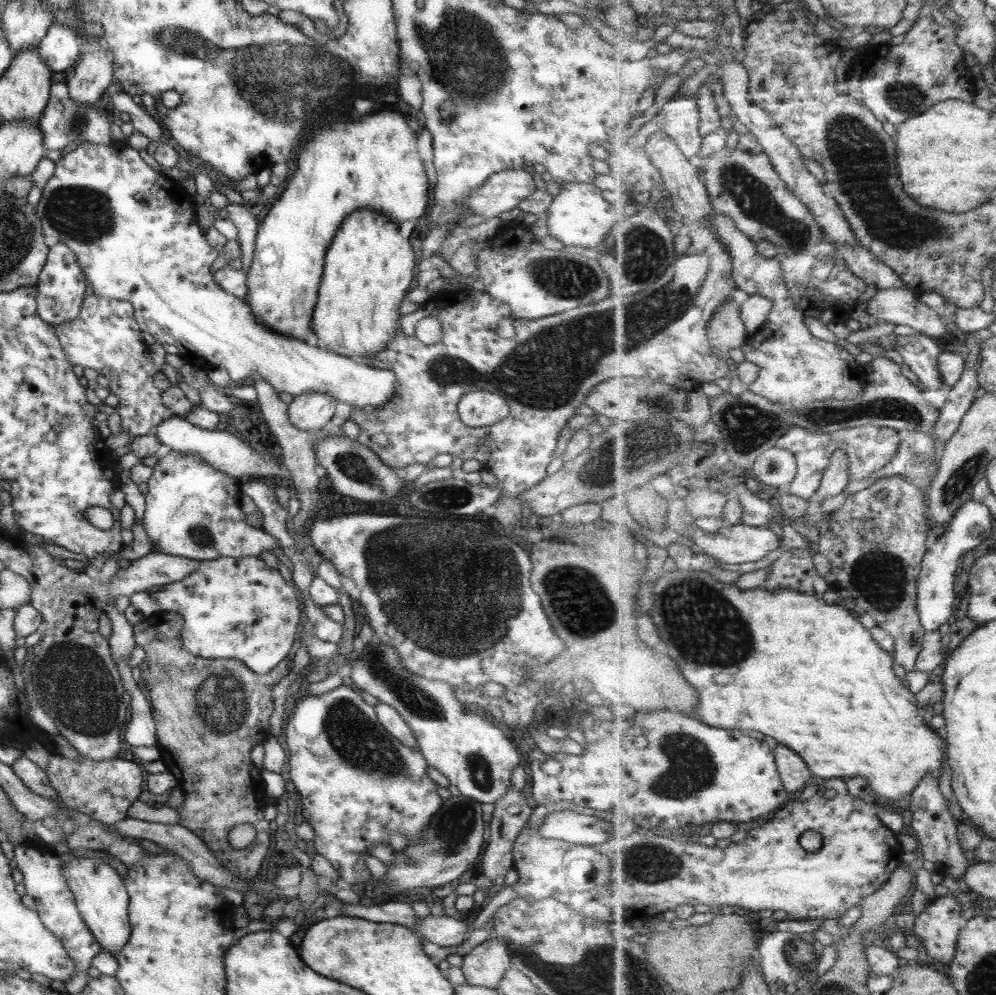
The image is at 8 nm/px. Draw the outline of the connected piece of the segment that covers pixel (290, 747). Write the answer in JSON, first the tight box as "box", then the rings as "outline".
{"box":[284,682,443,884],"outline":[[[347,682],[321,695],[305,694],[298,699],[293,717],[289,719],[285,726],[284,734],[286,740],[285,746],[287,746],[287,752],[289,752],[289,760],[287,762],[289,770],[287,770],[287,774],[289,775],[289,780],[291,780],[290,789],[294,789],[300,796],[301,814],[305,818],[304,821],[311,827],[312,840],[310,847],[314,848],[315,853],[323,856],[338,872],[340,879],[347,882],[347,884],[361,884],[361,882],[369,882],[372,879],[369,870],[365,867],[363,856],[370,854],[371,848],[373,848],[376,842],[389,844],[389,836],[392,833],[397,834],[397,832],[403,834],[407,840],[418,836],[426,828],[432,816],[441,806],[443,799],[435,791],[437,785],[428,775],[427,764],[420,751],[401,744],[396,738],[389,735],[381,724],[379,724],[379,721],[377,721],[376,713],[372,709],[372,706],[367,705],[359,696],[358,691]]]}

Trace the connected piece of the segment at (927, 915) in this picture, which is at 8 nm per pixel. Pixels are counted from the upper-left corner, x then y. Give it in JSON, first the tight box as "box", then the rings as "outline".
{"box":[914,894,963,964],"outline":[[[950,894],[934,898],[923,914],[914,918],[914,936],[923,943],[926,954],[940,963],[950,964],[961,935],[963,906]]]}

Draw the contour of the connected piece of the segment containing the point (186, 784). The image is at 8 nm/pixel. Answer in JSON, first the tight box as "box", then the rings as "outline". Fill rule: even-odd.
{"box":[132,610,290,880],"outline":[[[160,610],[144,616],[132,626],[134,643],[144,650],[144,659],[138,664],[142,697],[147,697],[151,707],[159,758],[164,762],[166,771],[177,780],[184,796],[184,801],[174,808],[178,814],[178,823],[198,836],[223,868],[247,880],[255,876],[259,862],[265,858],[269,848],[268,822],[263,819],[267,800],[261,789],[261,770],[249,760],[249,751],[271,735],[267,725],[274,708],[271,688],[289,672],[290,667],[287,667],[285,658],[267,674],[257,675],[235,659],[215,660],[193,656],[183,648],[180,636],[182,624],[181,615]],[[245,823],[250,823],[255,830],[251,846],[243,850],[233,849],[227,841],[227,834],[235,824]]]}

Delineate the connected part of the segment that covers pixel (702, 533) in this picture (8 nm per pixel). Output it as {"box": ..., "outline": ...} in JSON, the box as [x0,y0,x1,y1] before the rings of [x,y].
{"box":[683,523,781,565],"outline":[[[745,523],[728,524],[719,532],[707,532],[697,524],[693,524],[692,533],[683,535],[694,542],[694,549],[701,550],[716,561],[730,565],[757,562],[765,558],[769,552],[773,552],[773,550],[777,550],[781,546],[781,535],[775,527],[757,527]]]}

